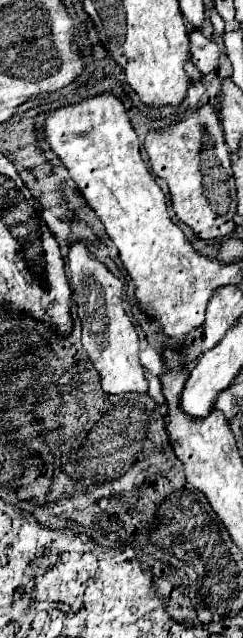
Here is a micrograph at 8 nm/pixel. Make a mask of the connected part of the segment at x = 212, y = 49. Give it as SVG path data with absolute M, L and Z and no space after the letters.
M192 31L190 33L190 47L192 47L192 63L196 67L200 67L202 75L208 75L212 71L216 71L218 67L218 57L220 57L220 47L218 43L210 41L208 37L202 35L202 31Z

